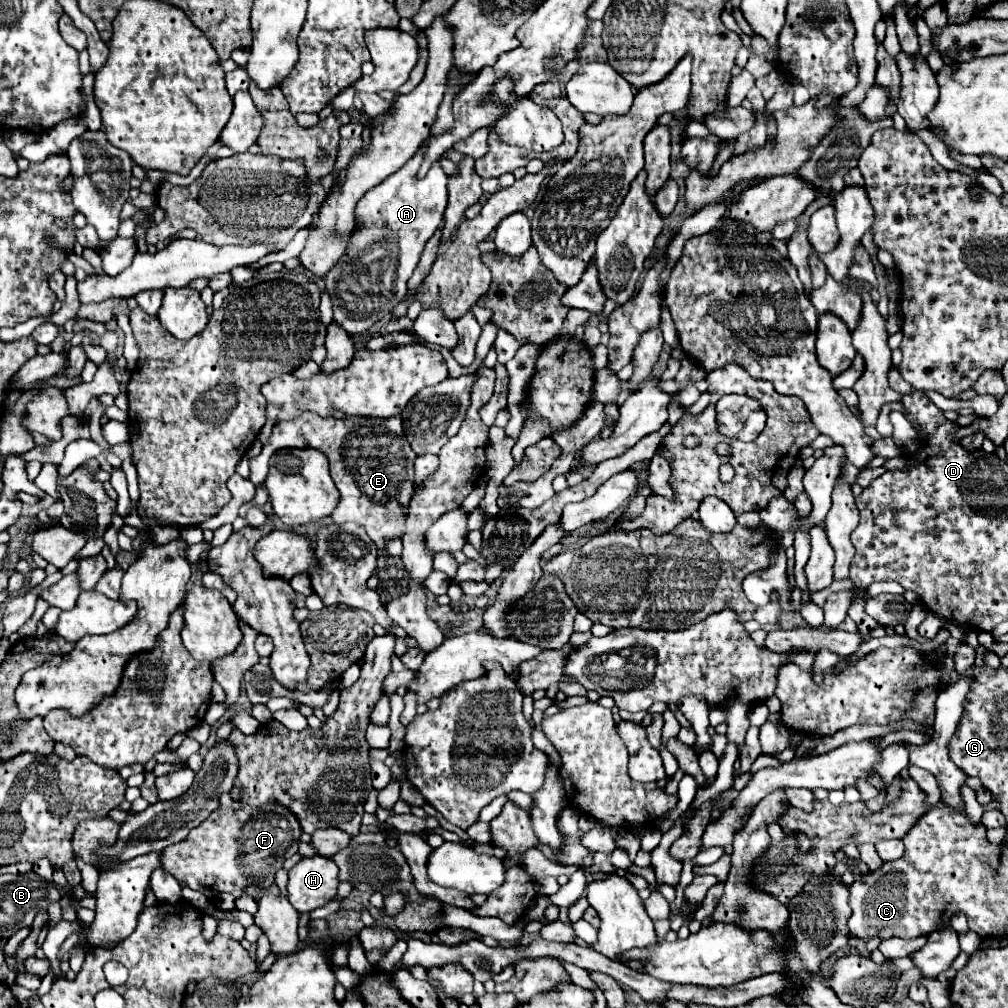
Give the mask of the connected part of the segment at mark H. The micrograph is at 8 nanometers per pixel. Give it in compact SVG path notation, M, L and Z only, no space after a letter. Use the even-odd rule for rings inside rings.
M306 857L288 873L288 901L298 913L310 913L336 897L338 865L326 857Z

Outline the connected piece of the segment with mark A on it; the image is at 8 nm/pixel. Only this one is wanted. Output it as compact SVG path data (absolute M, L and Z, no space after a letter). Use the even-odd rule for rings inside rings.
M418 149L412 161L408 161L402 169L398 169L394 175L384 179L382 185L370 189L356 203L356 225L360 225L360 229L356 229L356 233L352 233L350 237L352 249L368 249L368 245L382 241L384 237L388 237L385 241L394 243L394 247L400 249L400 265L396 269L395 287L398 301L402 301L402 297L408 295L406 283L420 261L420 253L426 241L436 233L444 217L446 199L448 199L448 189L446 189L448 175L442 171L442 167L434 163L424 179L416 179L420 163L422 163L422 149Z

